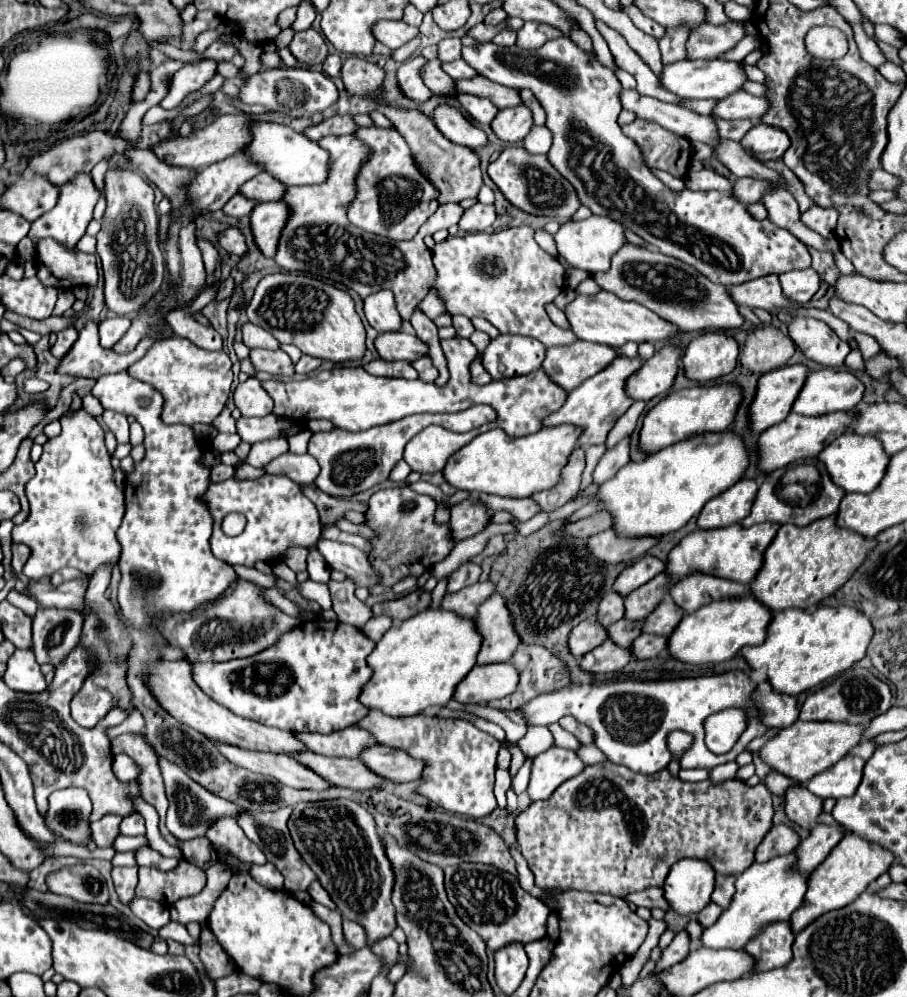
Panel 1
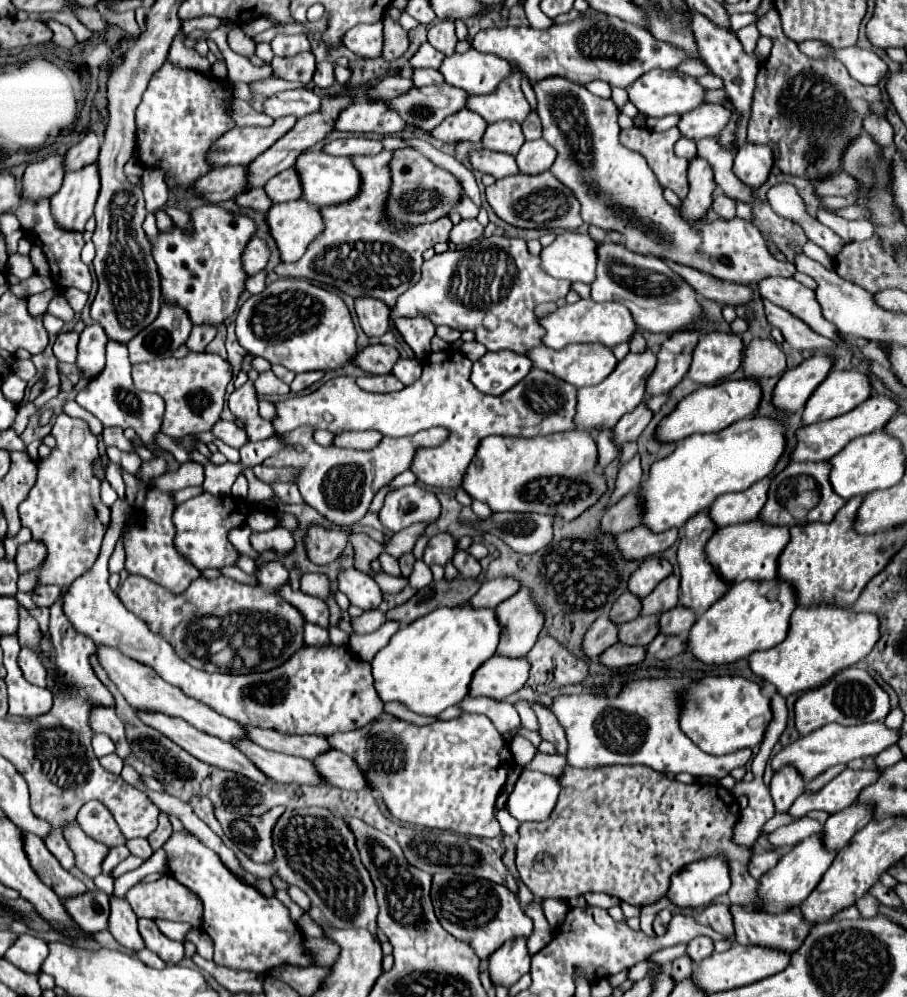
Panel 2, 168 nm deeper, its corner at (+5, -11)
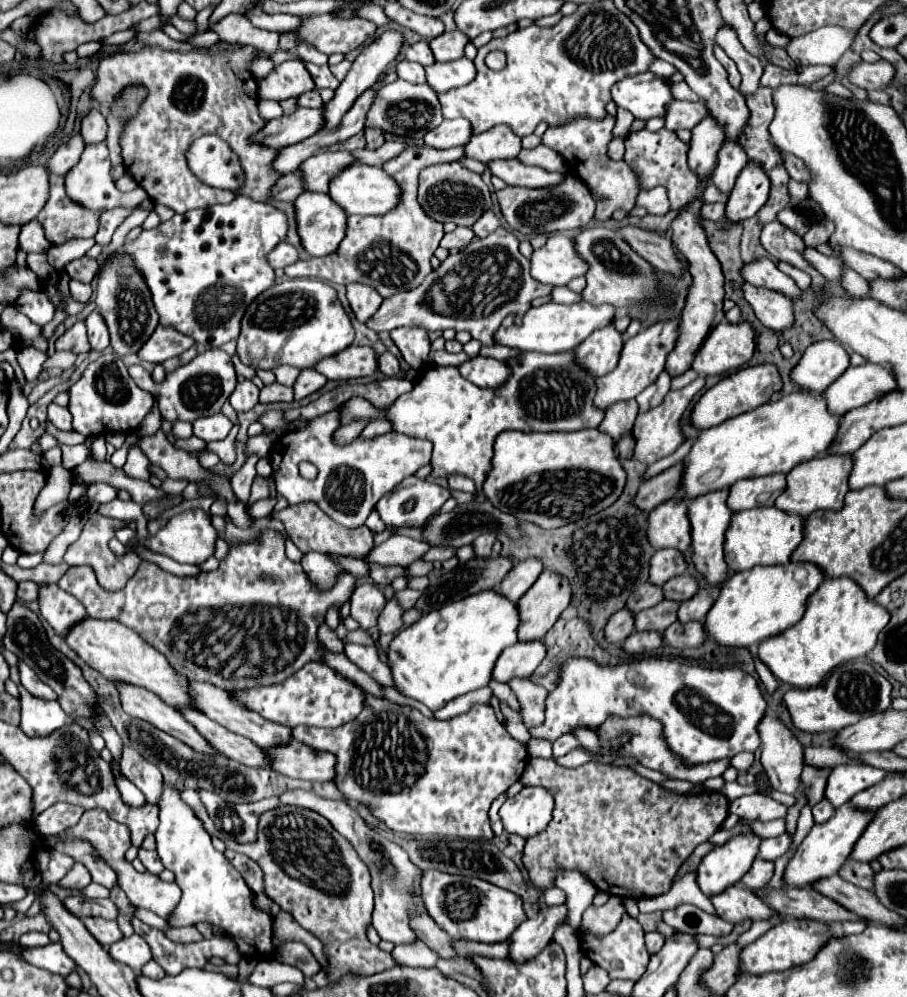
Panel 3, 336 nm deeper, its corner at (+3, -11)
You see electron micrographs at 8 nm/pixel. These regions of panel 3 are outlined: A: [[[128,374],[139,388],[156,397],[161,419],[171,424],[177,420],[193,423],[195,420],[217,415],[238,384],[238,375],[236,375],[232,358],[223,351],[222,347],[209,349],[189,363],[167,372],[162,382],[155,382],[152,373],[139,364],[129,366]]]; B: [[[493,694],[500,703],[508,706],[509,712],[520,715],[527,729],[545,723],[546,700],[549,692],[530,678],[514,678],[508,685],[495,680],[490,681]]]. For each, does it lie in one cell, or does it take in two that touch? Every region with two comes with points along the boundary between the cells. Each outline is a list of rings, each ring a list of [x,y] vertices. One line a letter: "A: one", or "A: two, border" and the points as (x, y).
A: one
B: two, border (507, 685), (517, 698), (521, 708), (520, 715)

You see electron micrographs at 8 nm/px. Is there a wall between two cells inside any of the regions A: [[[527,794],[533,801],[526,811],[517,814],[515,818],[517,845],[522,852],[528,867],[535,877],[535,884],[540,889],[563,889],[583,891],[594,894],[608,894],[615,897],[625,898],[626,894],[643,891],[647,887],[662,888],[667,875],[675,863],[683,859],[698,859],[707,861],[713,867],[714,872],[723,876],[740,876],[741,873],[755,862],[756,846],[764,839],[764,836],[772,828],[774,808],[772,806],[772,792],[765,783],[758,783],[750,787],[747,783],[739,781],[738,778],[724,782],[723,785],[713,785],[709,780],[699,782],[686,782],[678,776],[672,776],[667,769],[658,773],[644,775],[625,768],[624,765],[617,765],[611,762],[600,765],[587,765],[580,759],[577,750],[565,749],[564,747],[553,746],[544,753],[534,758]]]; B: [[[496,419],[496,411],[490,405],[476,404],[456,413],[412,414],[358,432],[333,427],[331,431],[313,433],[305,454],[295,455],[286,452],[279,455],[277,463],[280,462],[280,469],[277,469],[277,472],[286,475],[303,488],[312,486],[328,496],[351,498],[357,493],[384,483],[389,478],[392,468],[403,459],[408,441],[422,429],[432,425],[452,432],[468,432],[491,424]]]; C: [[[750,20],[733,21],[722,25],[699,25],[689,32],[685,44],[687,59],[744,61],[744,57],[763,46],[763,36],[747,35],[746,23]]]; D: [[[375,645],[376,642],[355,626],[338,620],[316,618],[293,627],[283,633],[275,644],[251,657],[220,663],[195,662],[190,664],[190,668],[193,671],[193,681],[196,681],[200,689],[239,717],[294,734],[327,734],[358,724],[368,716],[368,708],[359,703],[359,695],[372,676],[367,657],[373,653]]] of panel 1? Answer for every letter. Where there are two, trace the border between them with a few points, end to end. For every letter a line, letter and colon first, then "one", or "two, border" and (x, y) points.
A: two, border (587, 767), (568, 778), (546, 799), (538, 799), (533, 802)
B: two, border (306, 452), (317, 462), (320, 468), (312, 485)
C: two, border (746, 36), (732, 46), (720, 57)
D: one

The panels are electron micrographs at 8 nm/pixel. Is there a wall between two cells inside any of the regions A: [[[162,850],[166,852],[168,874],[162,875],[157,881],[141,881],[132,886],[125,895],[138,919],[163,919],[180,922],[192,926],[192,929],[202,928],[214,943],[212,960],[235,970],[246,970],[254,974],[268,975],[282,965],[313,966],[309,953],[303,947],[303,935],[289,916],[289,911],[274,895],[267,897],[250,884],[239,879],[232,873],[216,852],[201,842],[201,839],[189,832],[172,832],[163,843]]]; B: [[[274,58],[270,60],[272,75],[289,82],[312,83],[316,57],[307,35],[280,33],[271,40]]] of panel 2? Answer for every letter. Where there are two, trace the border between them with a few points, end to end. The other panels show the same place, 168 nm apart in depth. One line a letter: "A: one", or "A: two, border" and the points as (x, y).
A: two, border (167, 874), (170, 874), (182, 883), (200, 900), (203, 908), (201, 927)
B: two, border (310, 51), (301, 51), (292, 56), (274, 55)

